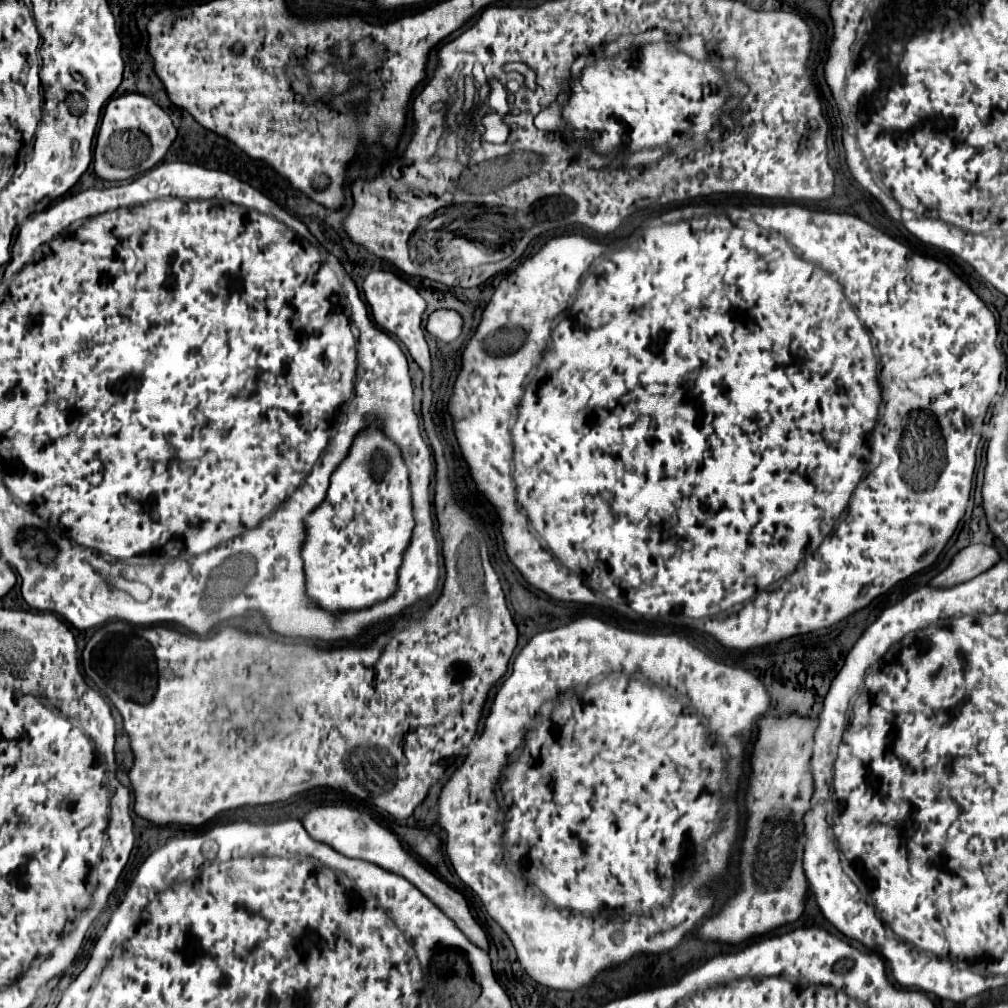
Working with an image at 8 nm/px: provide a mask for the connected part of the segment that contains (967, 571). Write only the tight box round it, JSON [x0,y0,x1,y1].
[932,543,1000,587]

